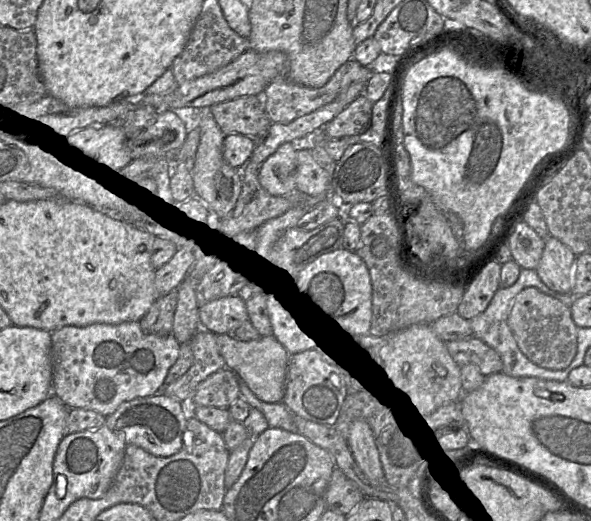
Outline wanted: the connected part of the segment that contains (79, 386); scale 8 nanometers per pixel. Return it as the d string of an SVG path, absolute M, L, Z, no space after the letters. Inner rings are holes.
M129 321L120 324L96 323L85 327L72 325L63 326L51 332L51 360L52 360L52 393L58 397L68 408L83 408L96 411L104 417L110 416L122 402L131 401L137 397L147 397L162 391L165 377L169 368L179 356L180 343L172 333L168 335L155 335L143 332L139 321Z

